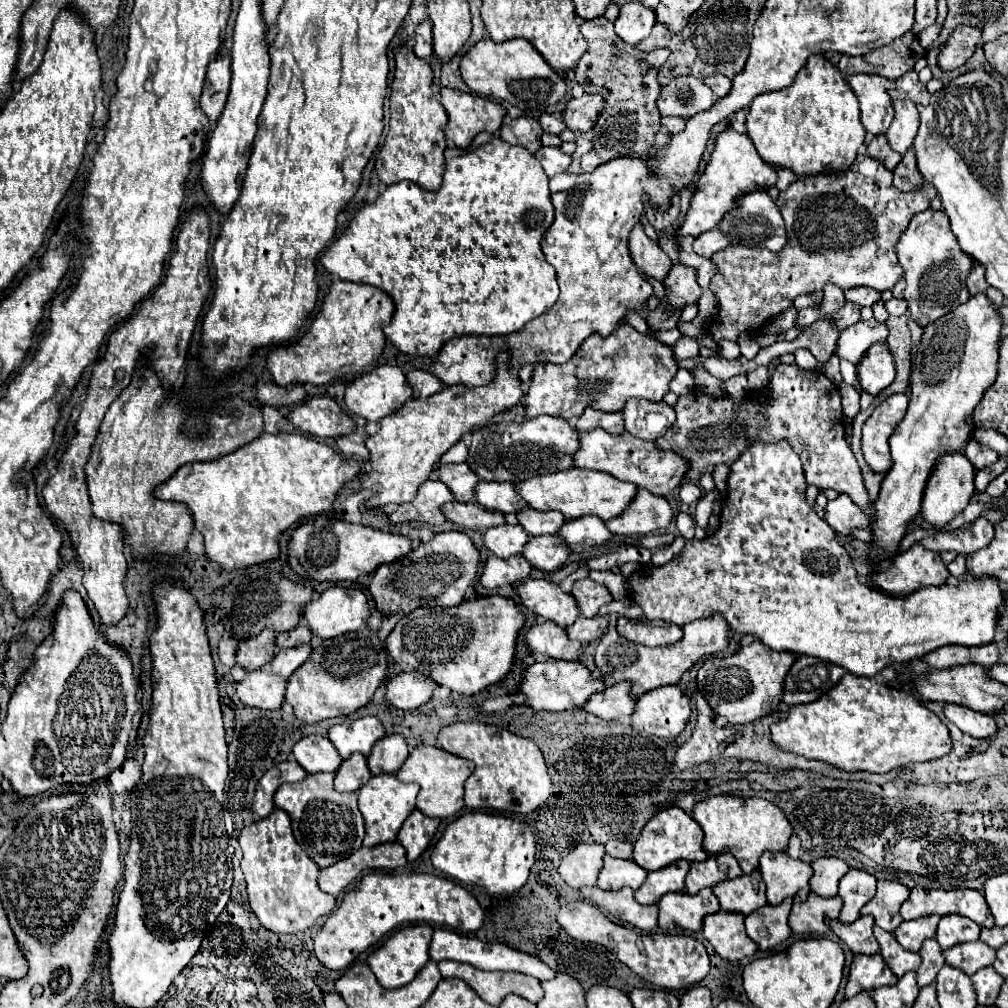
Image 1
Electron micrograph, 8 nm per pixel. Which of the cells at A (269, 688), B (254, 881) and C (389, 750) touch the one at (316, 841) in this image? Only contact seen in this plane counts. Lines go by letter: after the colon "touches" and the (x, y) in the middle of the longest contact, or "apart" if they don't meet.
A: apart
B: touches (295, 839)
C: apart

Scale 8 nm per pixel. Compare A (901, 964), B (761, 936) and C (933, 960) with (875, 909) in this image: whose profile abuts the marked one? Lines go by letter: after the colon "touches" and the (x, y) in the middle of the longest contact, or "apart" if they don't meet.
A: touches (883, 929)
B: apart
C: apart

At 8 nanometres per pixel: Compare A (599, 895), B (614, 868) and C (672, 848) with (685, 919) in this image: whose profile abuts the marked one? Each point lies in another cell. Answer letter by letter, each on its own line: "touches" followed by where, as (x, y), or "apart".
A: touches (657, 917)
B: apart
C: apart

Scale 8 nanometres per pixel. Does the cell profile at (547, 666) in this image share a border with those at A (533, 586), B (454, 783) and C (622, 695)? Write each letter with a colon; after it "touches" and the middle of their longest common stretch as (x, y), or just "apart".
A: apart
B: apart
C: touches (592, 694)

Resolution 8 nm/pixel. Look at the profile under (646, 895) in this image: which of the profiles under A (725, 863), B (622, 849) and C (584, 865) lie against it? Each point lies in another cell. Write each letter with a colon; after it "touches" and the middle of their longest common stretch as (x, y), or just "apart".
A: touches (685, 877)
B: apart
C: apart

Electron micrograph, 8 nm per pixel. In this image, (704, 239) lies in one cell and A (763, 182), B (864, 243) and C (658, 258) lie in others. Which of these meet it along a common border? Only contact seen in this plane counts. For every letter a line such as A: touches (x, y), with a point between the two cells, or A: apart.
A: touches (706, 231)
B: touches (719, 251)
C: apart

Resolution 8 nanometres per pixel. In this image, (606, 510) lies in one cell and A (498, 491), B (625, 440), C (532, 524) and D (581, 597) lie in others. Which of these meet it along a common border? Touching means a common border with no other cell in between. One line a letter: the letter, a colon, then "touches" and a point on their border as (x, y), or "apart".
A: touches (516, 491)
B: touches (606, 473)
C: touches (547, 510)
D: apart

